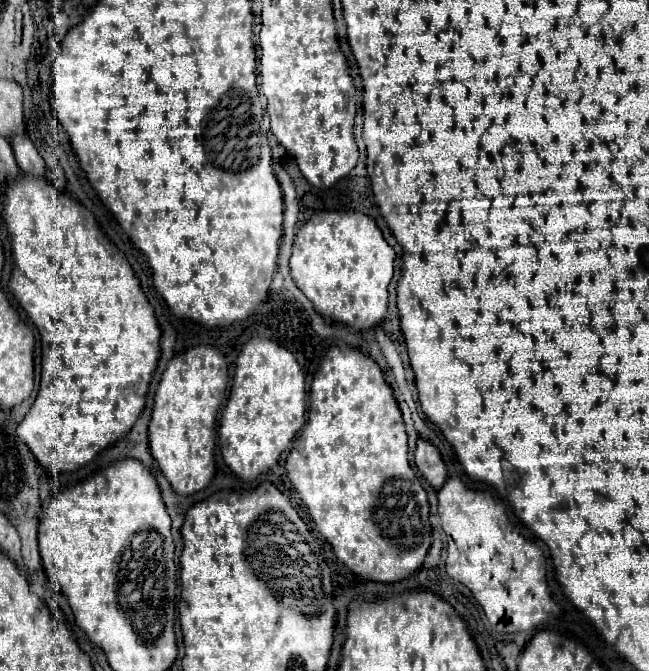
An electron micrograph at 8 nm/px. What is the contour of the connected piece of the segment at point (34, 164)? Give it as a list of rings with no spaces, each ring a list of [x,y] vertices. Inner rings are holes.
[[[26,132],[14,134],[10,144],[12,144],[16,162],[18,162],[18,166],[20,166],[22,172],[34,174],[34,176],[46,176],[46,162],[44,162],[44,158],[38,154],[38,150],[34,148],[34,144],[32,144],[32,140],[28,138]]]

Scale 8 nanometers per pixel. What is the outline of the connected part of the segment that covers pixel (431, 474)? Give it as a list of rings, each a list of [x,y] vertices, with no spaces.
[[[418,438],[416,440],[416,450],[414,450],[414,464],[420,470],[420,474],[426,478],[426,482],[432,488],[440,488],[446,480],[446,466],[438,454],[438,450],[428,442]]]

